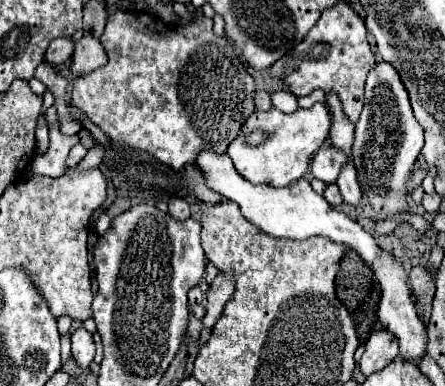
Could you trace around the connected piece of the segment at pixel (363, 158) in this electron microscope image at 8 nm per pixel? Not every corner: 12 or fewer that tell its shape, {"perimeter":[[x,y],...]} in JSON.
{"perimeter":[[388,62],[366,78],[352,162],[378,218],[410,212],[424,132]]}

